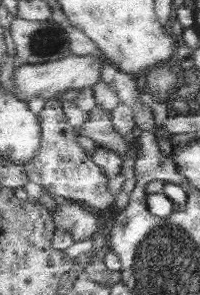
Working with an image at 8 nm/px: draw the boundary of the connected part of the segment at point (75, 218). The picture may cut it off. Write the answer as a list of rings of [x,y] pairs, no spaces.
[[[58,200],[57,205],[57,209],[52,213],[58,225],[57,229],[71,232],[76,241],[91,240],[92,237],[95,237],[100,217],[95,217],[85,207],[81,207],[81,203],[77,201]]]

